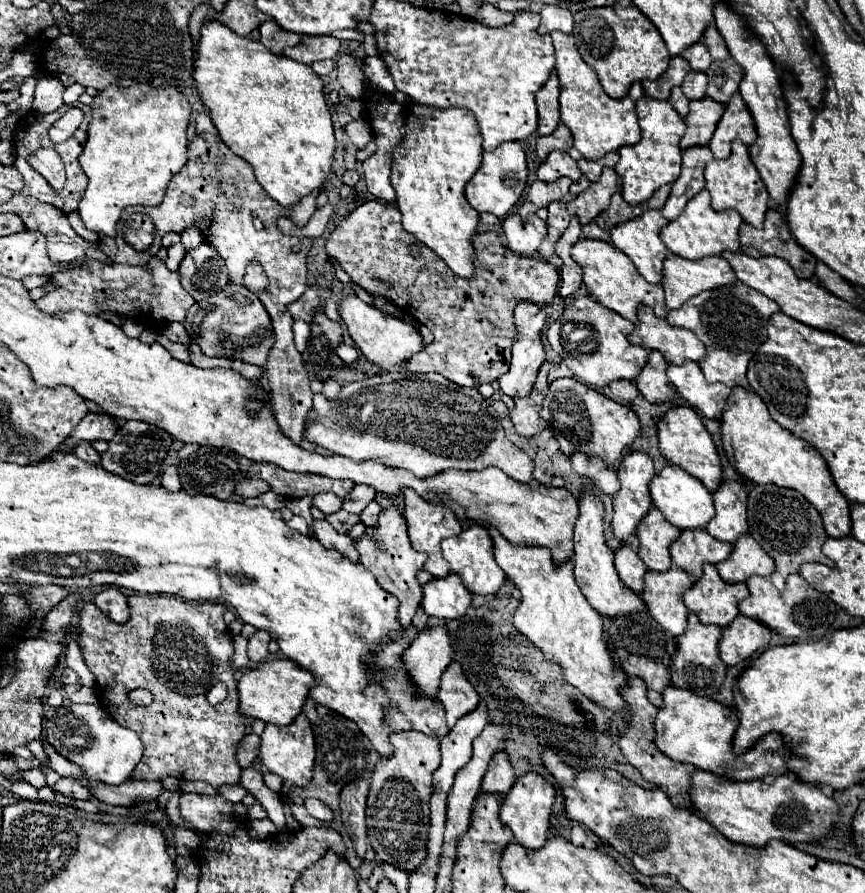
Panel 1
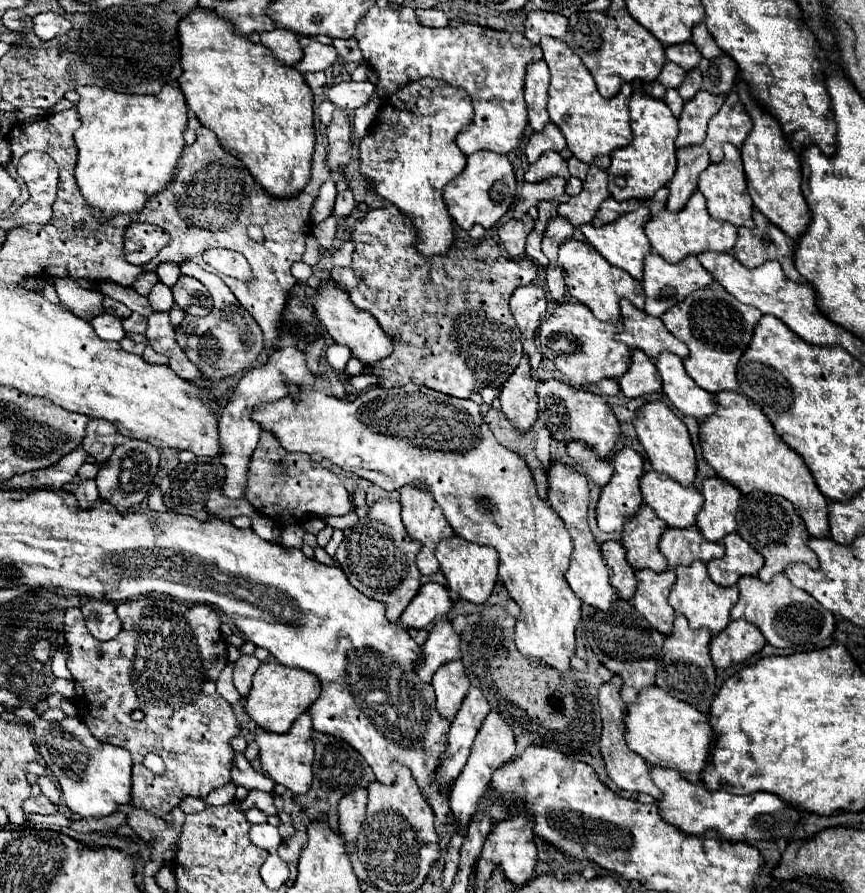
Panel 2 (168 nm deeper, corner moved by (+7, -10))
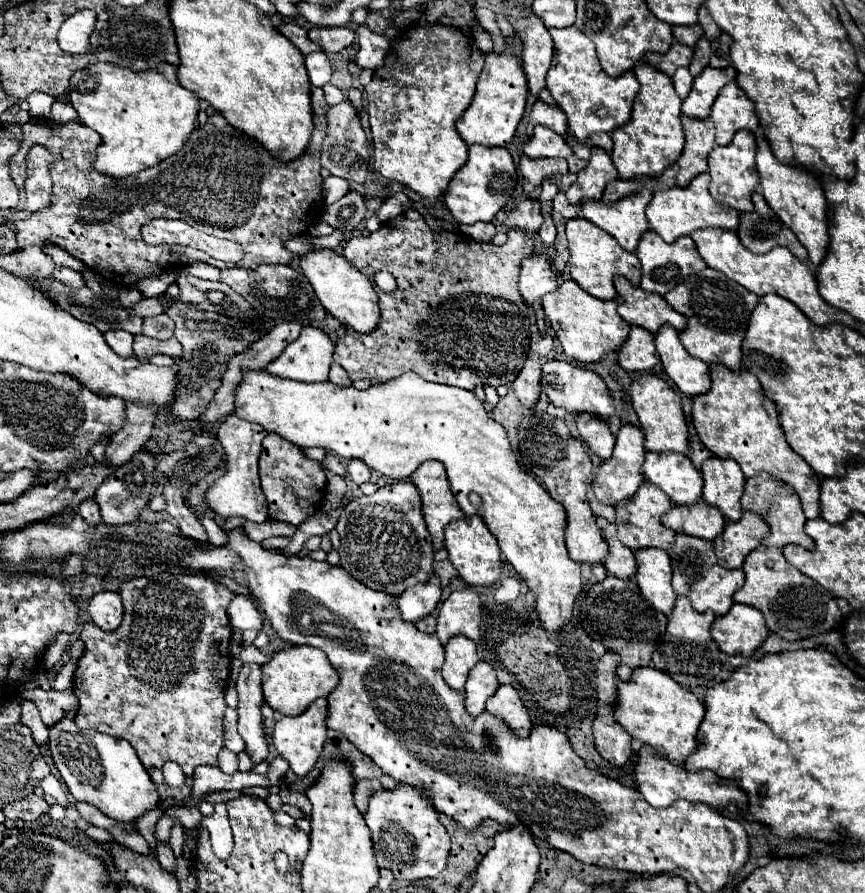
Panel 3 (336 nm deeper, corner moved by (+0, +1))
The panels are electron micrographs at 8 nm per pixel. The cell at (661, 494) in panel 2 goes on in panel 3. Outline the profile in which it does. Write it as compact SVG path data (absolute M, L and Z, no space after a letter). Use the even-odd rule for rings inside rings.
M646 452L642 472L646 480L662 488L674 504L694 504L702 500L702 476L684 454Z

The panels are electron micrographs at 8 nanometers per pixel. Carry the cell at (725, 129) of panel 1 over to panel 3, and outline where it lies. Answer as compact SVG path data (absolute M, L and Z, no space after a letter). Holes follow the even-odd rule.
M736 82L726 84L722 92L718 92L718 100L714 102L710 118L716 124L716 144L730 144L732 136L738 130L758 130L758 116L754 114L754 104L748 96L738 88Z

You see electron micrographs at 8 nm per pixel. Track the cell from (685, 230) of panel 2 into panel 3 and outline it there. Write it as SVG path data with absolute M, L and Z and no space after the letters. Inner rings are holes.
M698 174L686 188L674 186L668 188L666 192L654 192L652 200L646 208L646 216L650 222L650 228L656 230L666 242L676 240L678 236L692 234L694 230L702 228L724 228L724 230L736 230L738 228L738 212L732 208L726 208L718 204L710 194L708 194L708 184L710 184L710 174Z

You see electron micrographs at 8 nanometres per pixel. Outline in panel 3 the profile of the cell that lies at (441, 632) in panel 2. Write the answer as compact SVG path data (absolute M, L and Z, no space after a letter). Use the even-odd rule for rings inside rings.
M464 588L452 592L450 598L442 604L438 612L436 634L442 644L452 636L464 634L474 642L480 640L480 622L482 622L482 602L474 588Z

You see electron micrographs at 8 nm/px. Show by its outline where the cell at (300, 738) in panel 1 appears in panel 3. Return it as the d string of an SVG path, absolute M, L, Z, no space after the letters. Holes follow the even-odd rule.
M318 698L304 714L296 716L296 718L282 718L274 726L274 734L272 734L274 746L276 746L278 754L290 762L290 768L298 776L306 776L314 768L318 754L322 752L322 746L326 740L326 722L324 722L326 716L328 716L328 700Z

